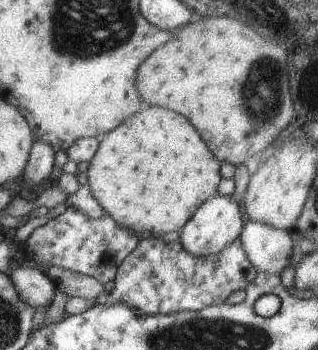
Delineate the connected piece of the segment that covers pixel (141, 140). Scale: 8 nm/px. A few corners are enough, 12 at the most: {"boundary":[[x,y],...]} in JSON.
{"boundary":[[142,109],[86,175],[139,236],[179,232],[220,162],[186,117]]}

